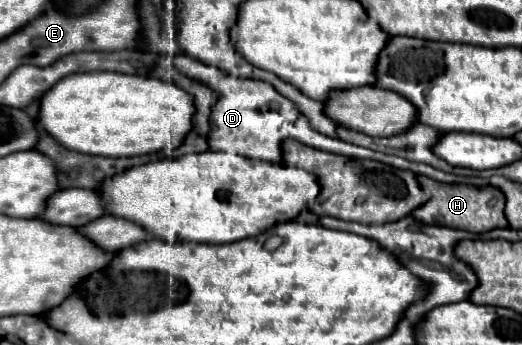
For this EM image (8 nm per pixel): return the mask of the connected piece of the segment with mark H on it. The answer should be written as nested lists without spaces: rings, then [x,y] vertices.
[[[422,177],[422,185],[428,185],[430,191],[430,201],[424,203],[422,207],[414,209],[410,215],[426,225],[446,225],[446,227],[456,227],[472,233],[484,233],[494,227],[506,227],[506,217],[502,213],[504,207],[504,197],[500,189],[496,187],[472,187],[472,185],[444,185],[444,183],[434,183],[426,177]]]

